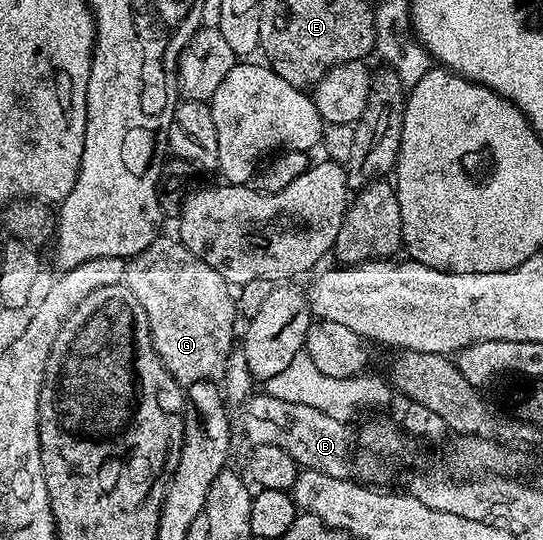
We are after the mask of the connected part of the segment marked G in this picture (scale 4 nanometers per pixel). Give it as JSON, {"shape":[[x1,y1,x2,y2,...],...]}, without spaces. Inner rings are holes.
{"shape":[[168,233,157,236,147,249,143,249,128,260,125,269,124,286,143,305,147,313,147,323,151,337,163,365,173,374,173,378,182,385,217,381,225,374,229,358,235,354,233,347,233,326,239,320,239,312,231,285,211,265,196,256,181,240]]}

